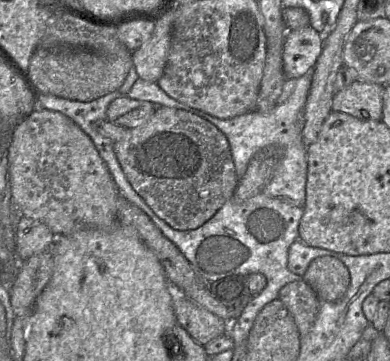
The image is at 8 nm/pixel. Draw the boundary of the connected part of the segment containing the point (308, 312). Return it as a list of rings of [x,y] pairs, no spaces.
[[[302,279],[284,285],[278,298],[292,315],[299,331],[305,335],[313,325],[320,307],[315,291]]]

